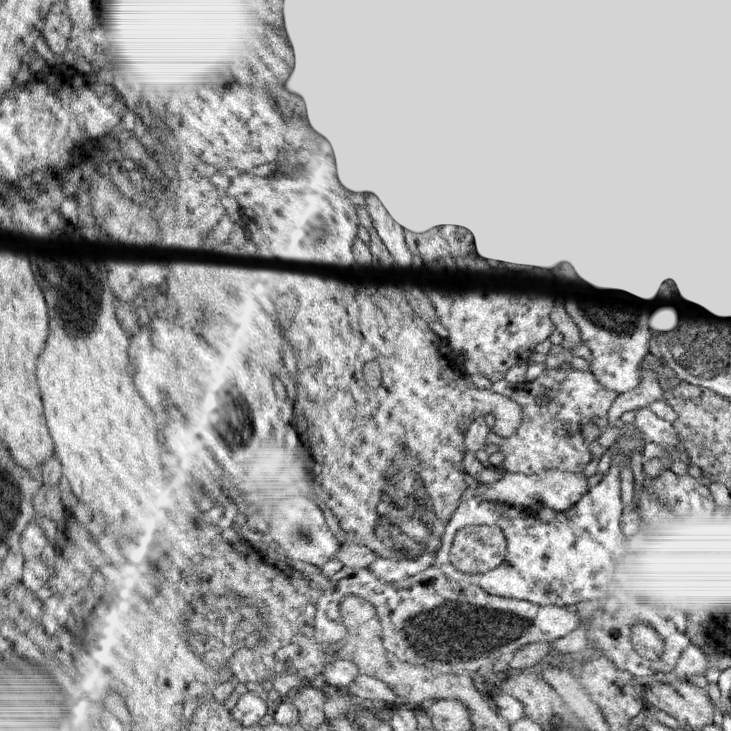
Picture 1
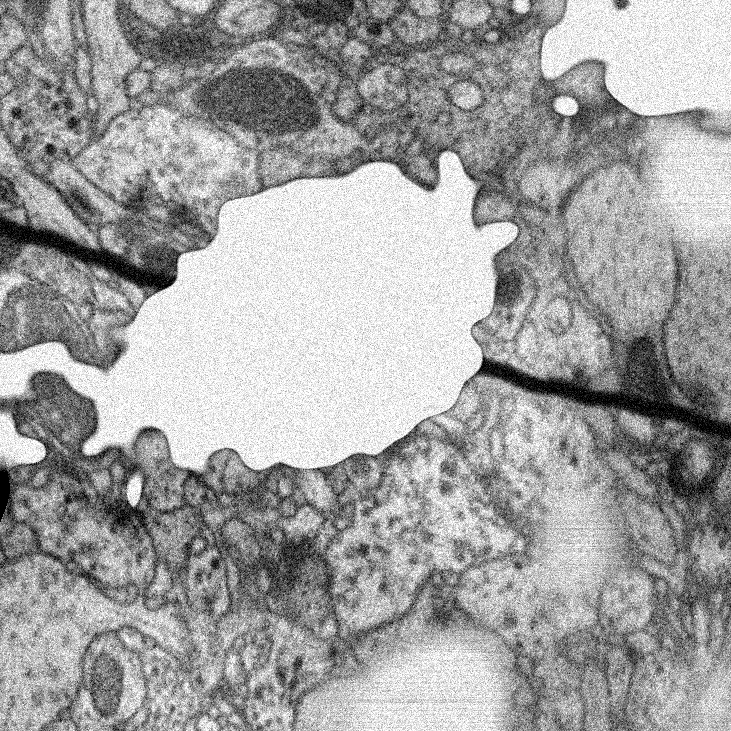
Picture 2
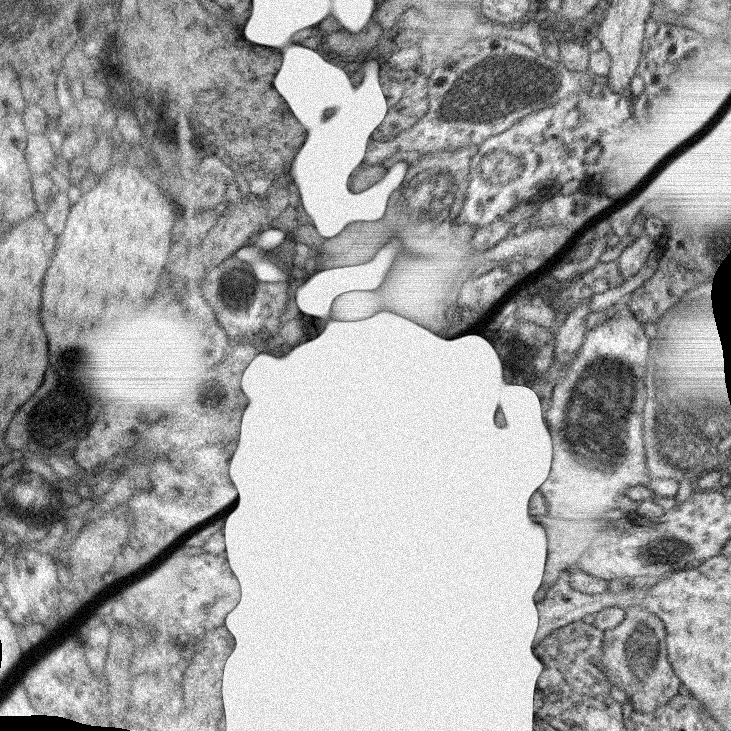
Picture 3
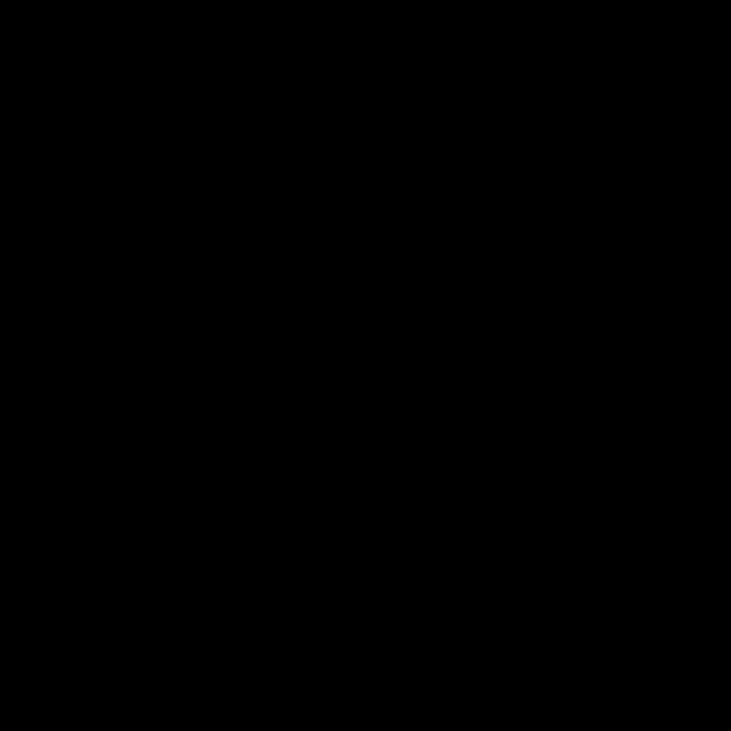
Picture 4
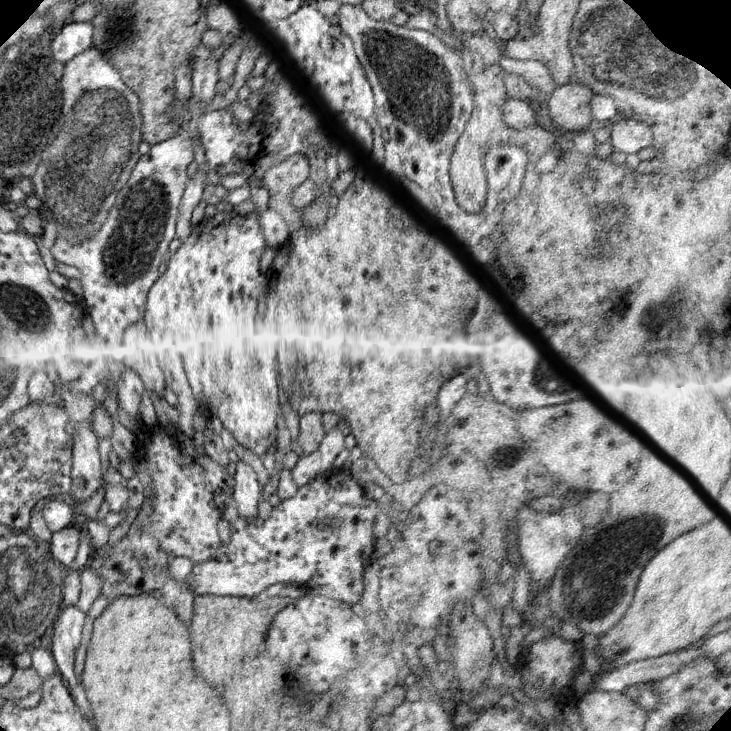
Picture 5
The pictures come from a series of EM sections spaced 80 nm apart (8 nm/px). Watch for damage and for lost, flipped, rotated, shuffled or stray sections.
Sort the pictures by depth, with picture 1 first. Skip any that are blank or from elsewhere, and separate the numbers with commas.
1, 5, 3, 2

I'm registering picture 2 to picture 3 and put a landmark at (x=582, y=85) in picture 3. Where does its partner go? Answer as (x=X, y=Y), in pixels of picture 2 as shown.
(x=158, y=102)

